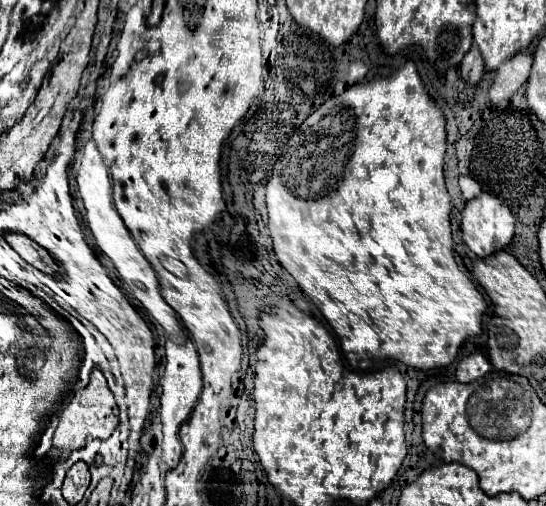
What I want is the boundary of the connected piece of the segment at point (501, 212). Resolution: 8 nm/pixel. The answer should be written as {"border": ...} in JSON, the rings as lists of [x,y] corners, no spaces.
{"border":[[[489,193],[467,201],[461,219],[465,245],[477,257],[489,257],[505,249],[515,233],[515,217],[505,203]]]}

